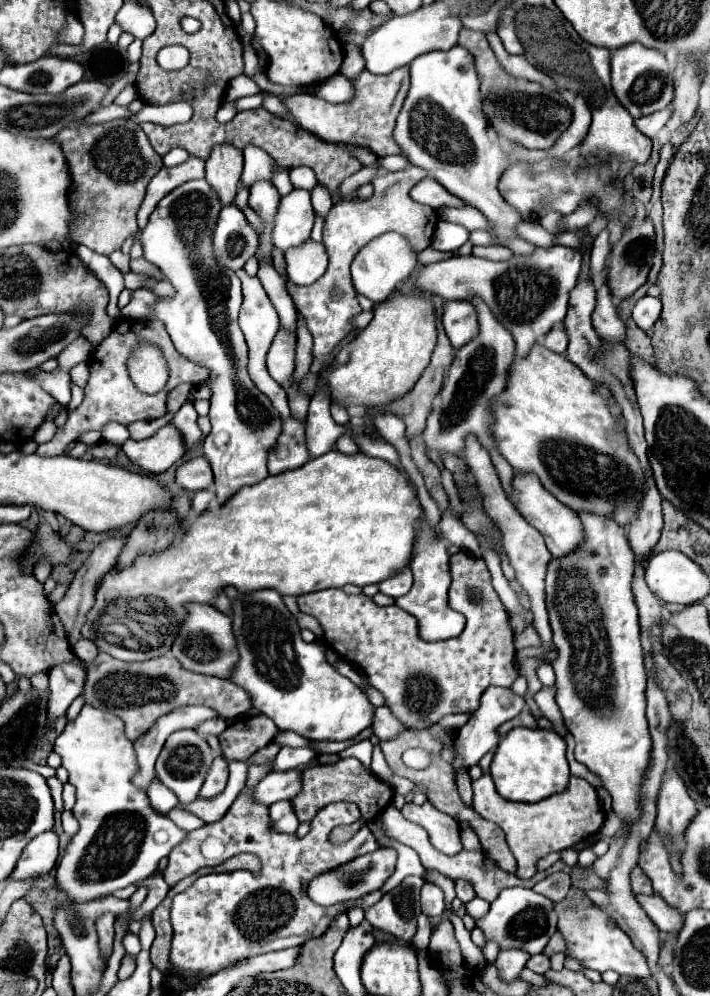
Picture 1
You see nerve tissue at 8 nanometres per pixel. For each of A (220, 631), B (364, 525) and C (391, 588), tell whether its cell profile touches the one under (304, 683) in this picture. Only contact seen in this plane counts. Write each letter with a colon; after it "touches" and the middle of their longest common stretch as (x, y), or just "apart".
A: touches (236, 644)
B: touches (264, 589)
C: apart

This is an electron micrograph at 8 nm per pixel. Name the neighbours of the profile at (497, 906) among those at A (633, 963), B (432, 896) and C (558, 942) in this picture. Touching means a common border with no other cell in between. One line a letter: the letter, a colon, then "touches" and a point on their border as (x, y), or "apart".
A: touches (557, 916)
B: apart
C: touches (548, 941)

